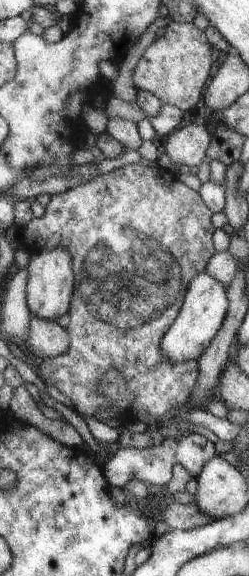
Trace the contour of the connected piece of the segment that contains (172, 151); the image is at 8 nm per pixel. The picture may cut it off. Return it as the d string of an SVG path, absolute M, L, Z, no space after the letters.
M187 125L174 130L166 139L158 141L159 150L163 151L175 165L185 167L198 166L205 161L205 151L210 135L204 125Z

